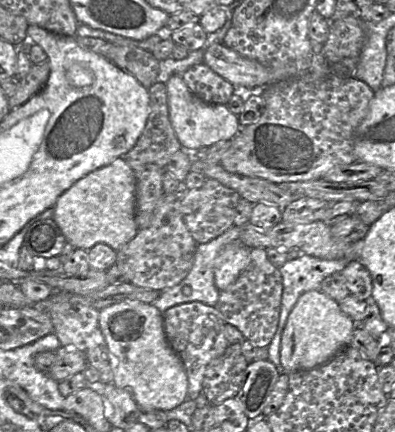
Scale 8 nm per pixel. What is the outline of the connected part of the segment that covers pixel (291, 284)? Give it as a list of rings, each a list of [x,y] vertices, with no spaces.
[[[301,254],[295,259],[288,259],[279,268],[283,283],[281,310],[276,333],[268,346],[268,360],[280,372],[284,372],[280,361],[282,332],[299,297],[305,292],[320,290],[321,283],[326,277],[340,273],[353,260],[355,257],[326,260]]]

